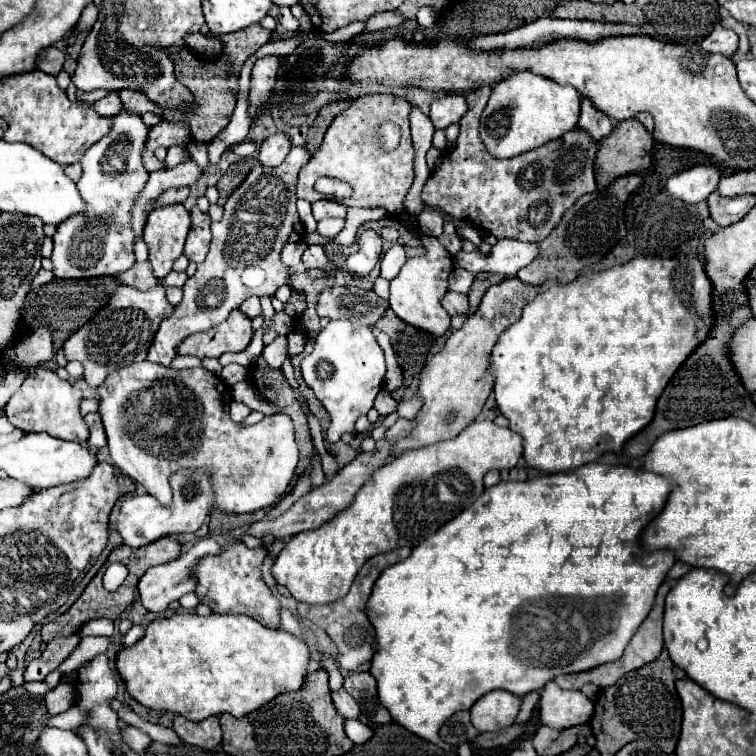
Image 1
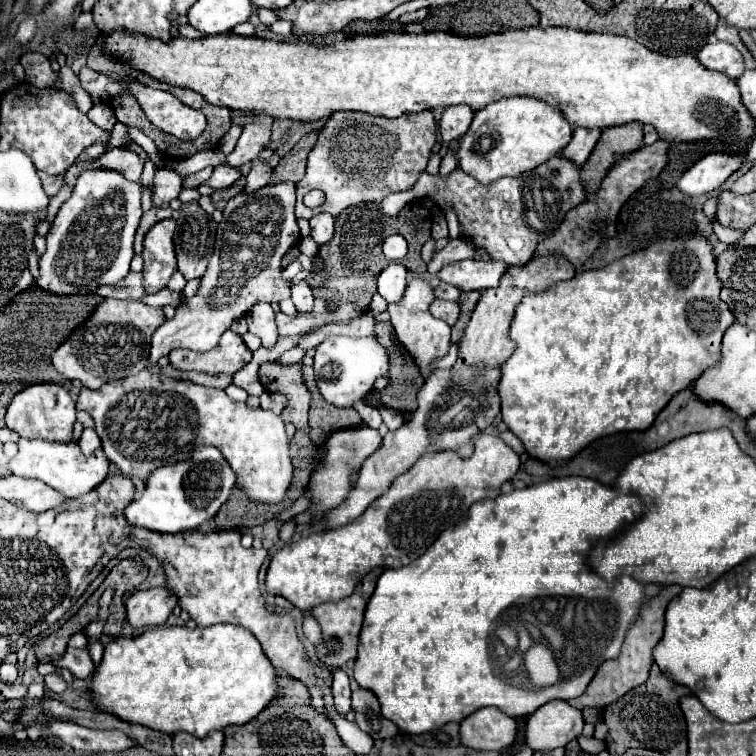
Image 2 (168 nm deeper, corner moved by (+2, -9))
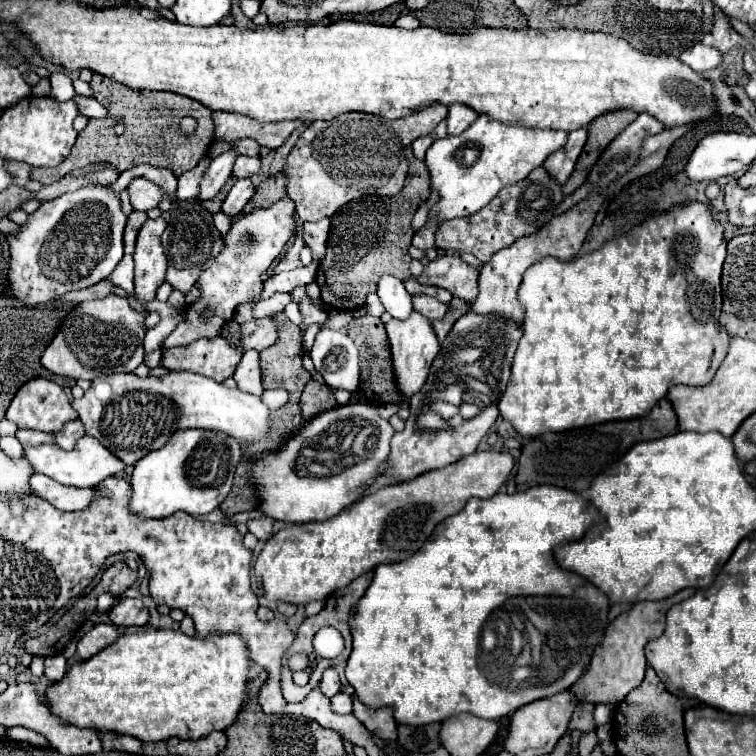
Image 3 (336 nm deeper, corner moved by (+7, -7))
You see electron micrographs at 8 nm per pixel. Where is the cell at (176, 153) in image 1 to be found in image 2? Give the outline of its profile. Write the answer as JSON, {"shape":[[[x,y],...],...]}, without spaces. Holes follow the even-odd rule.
{"shape":[[[158,168],[156,178],[154,178],[156,188],[152,190],[154,206],[168,206],[168,202],[172,198],[176,198],[178,192],[182,190],[182,182],[184,182],[184,178],[176,170],[172,170],[172,168]]]}

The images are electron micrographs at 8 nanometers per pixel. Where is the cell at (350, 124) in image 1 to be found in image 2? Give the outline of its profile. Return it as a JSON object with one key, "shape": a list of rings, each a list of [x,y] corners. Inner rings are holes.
{"shape":[[[430,110],[424,112],[412,112],[402,114],[398,118],[384,118],[374,116],[368,112],[336,112],[330,116],[330,120],[324,124],[316,146],[312,148],[312,154],[308,156],[306,176],[296,184],[296,216],[310,218],[320,212],[328,212],[332,216],[338,216],[348,206],[358,206],[364,202],[380,202],[390,192],[404,192],[410,190],[420,174],[426,170],[428,158],[432,154],[432,148],[436,144],[436,122]],[[320,188],[326,194],[326,202],[318,208],[306,208],[302,198],[306,192]]]}

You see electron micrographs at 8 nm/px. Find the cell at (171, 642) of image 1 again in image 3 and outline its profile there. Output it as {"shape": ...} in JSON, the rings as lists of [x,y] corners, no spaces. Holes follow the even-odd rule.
{"shape":[[[145,630],[141,634],[123,634],[115,644],[107,646],[103,652],[95,654],[89,660],[81,660],[75,662],[67,674],[63,676],[63,680],[53,682],[47,688],[45,694],[45,704],[49,706],[49,710],[59,716],[59,720],[63,724],[69,726],[77,726],[77,728],[91,728],[91,730],[99,730],[99,732],[115,732],[115,734],[123,734],[123,736],[133,736],[141,742],[159,742],[159,740],[169,740],[173,736],[183,738],[183,740],[199,740],[215,730],[225,730],[235,722],[235,716],[239,714],[239,708],[243,706],[245,700],[245,686],[247,686],[247,670],[249,670],[249,662],[251,658],[247,656],[247,646],[243,644],[243,640],[235,634],[227,634],[227,636],[209,636],[209,638],[189,638],[183,636],[183,632],[179,630]]]}

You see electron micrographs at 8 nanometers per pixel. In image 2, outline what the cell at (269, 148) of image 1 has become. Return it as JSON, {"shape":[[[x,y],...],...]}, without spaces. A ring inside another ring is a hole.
{"shape":[[[256,162],[256,164],[250,168],[248,176],[246,176],[246,188],[244,188],[244,190],[246,190],[246,192],[256,192],[258,188],[266,186],[266,184],[270,182],[272,172],[274,172],[274,168],[272,168],[268,162]]]}

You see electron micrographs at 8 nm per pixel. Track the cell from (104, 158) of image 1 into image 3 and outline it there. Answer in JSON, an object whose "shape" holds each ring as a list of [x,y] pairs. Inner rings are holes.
{"shape":[[[79,188],[77,192],[67,192],[53,202],[43,202],[37,212],[27,216],[27,222],[19,226],[17,234],[7,234],[9,240],[9,272],[7,290],[3,296],[21,300],[25,306],[37,306],[61,298],[71,290],[81,290],[105,280],[113,268],[123,258],[123,228],[125,214],[121,212],[119,198],[107,188]]]}

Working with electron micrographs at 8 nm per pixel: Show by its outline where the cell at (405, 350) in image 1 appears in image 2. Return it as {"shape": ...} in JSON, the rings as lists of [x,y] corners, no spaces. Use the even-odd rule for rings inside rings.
{"shape":[[[378,322],[376,324],[376,338],[388,350],[390,368],[392,368],[390,384],[380,392],[384,406],[394,408],[398,412],[406,412],[402,408],[414,410],[418,390],[424,384],[424,378],[420,374],[418,364],[408,354],[408,350],[396,340],[394,326],[390,322]]]}

